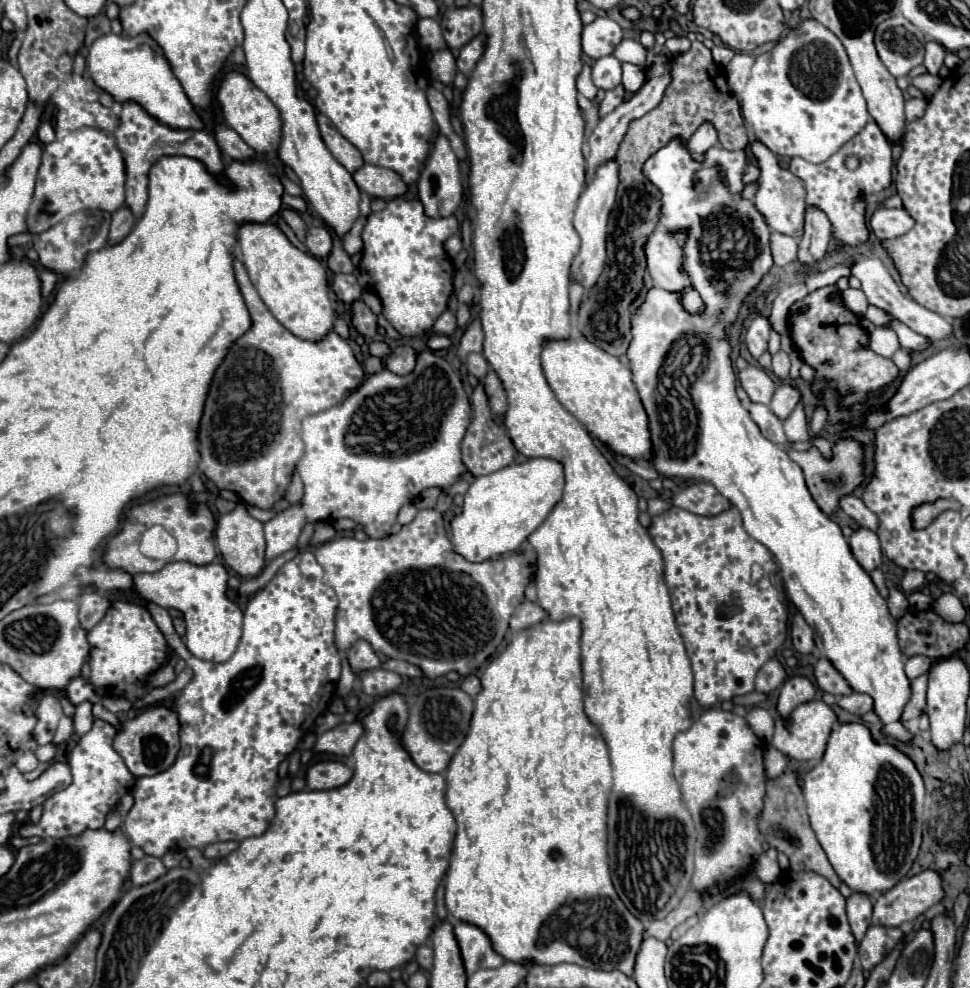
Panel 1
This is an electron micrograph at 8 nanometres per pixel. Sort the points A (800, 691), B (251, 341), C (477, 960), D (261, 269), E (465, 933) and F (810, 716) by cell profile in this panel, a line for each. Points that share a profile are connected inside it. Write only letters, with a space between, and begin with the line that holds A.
A
B
C E
D
F

